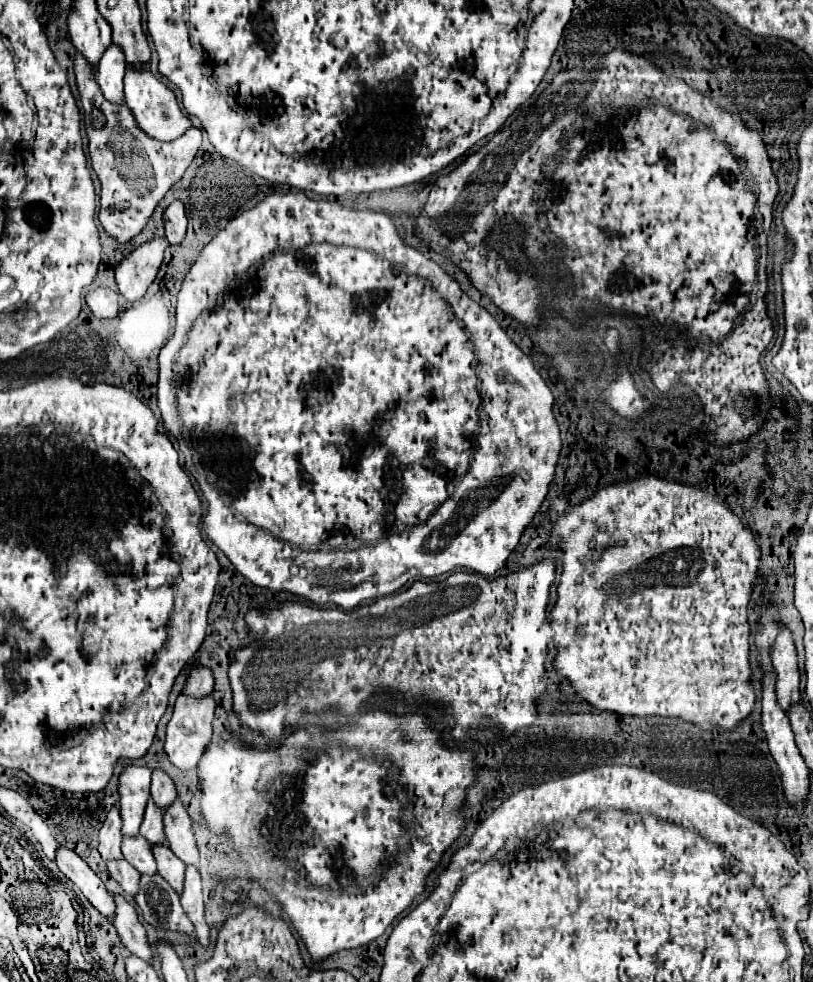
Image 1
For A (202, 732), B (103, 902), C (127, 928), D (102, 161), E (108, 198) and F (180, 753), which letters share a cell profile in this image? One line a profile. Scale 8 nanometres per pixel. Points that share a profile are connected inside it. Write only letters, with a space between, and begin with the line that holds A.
A F
B
C
D E

